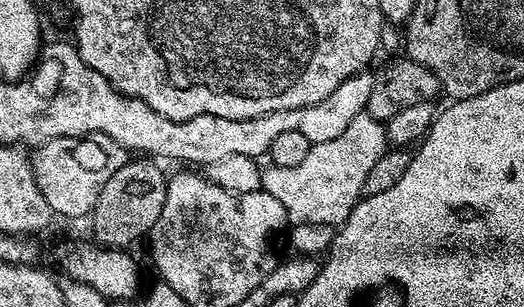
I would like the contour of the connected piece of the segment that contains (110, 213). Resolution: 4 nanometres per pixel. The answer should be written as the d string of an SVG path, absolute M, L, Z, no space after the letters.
M136 157L134 161L127 160L108 179L100 189L99 199L93 207L90 216L93 240L103 248L123 250L131 248L138 239L151 232L153 225L165 208L168 192L168 177L160 166L148 157Z

